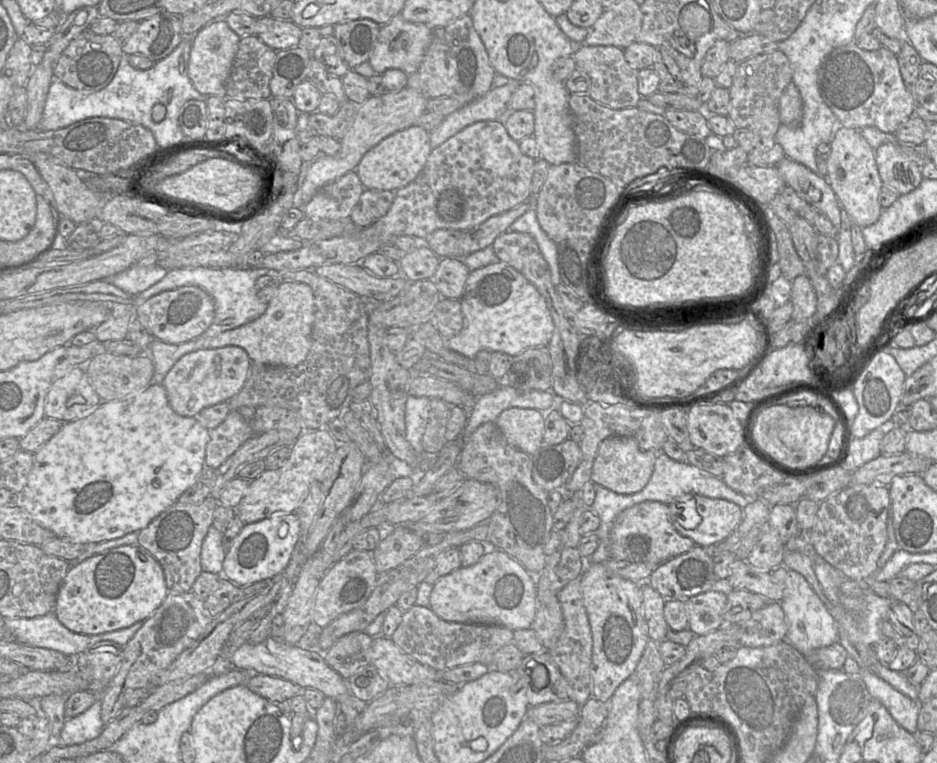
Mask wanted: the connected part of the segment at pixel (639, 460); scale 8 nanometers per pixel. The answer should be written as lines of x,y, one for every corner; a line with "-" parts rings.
608,437
599,445
592,466
591,482
618,494
637,493
649,482
658,453
658,451
642,450
633,437

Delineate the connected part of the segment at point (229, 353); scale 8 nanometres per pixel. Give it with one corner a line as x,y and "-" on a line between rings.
239,346
201,349
182,356
162,383
171,408
181,416
197,417
204,408
228,401
244,386
251,362

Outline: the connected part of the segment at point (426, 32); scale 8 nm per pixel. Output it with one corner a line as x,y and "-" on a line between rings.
401,14
381,25
380,32
368,62
377,74
388,69
400,69
407,75
413,74
420,66
432,39
433,29
423,23
405,20

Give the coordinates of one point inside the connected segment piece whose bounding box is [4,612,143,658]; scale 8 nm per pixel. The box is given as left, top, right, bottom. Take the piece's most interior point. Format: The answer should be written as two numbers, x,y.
46,631

